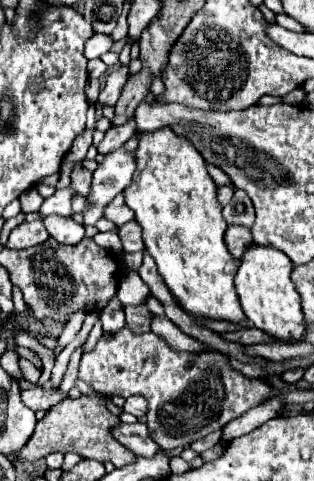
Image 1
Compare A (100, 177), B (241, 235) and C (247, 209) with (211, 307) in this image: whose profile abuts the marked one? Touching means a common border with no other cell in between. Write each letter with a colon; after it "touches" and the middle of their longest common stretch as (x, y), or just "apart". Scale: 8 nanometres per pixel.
A: touches (133, 172)
B: touches (226, 245)
C: touches (223, 217)

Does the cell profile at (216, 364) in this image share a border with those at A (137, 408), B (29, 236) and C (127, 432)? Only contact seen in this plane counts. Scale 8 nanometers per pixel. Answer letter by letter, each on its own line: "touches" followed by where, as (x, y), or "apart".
A: touches (143, 397)
B: apart
C: touches (152, 437)

